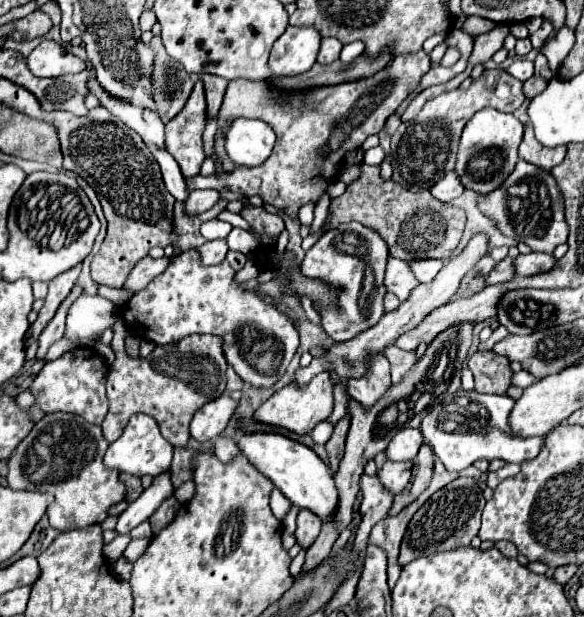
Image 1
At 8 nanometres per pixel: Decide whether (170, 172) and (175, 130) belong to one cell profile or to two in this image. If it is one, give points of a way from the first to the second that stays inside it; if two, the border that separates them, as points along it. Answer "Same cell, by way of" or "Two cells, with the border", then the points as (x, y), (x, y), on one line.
Two cells, with the border (166, 150), (168, 150), (168, 153), (170, 153), (170, 155), (174, 157), (174, 159), (178, 162), (180, 171), (182, 172), (184, 179), (186, 180)

